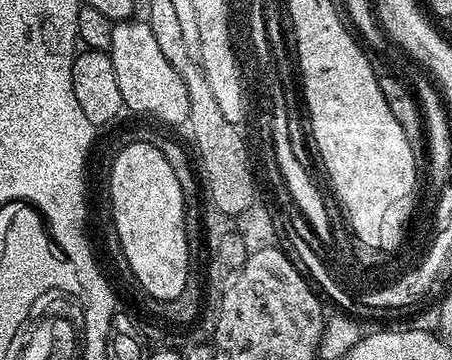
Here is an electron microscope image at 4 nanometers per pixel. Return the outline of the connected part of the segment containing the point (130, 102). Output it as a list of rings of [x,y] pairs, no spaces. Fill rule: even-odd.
[[[137,21],[116,23],[107,51],[111,64],[115,64],[115,81],[119,83],[121,105],[133,114],[146,114],[169,126],[184,127],[189,120],[187,84],[183,84],[179,72],[175,72],[175,68],[171,68],[167,61],[167,56],[163,56],[148,21]]]

